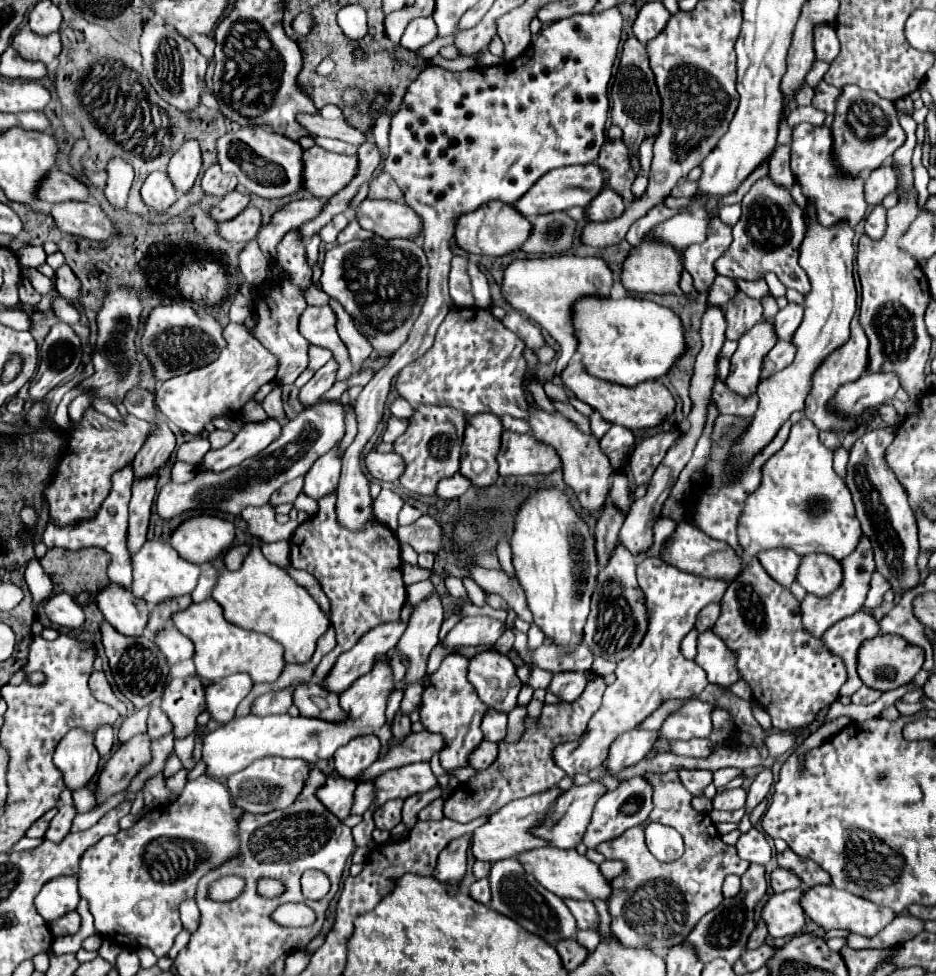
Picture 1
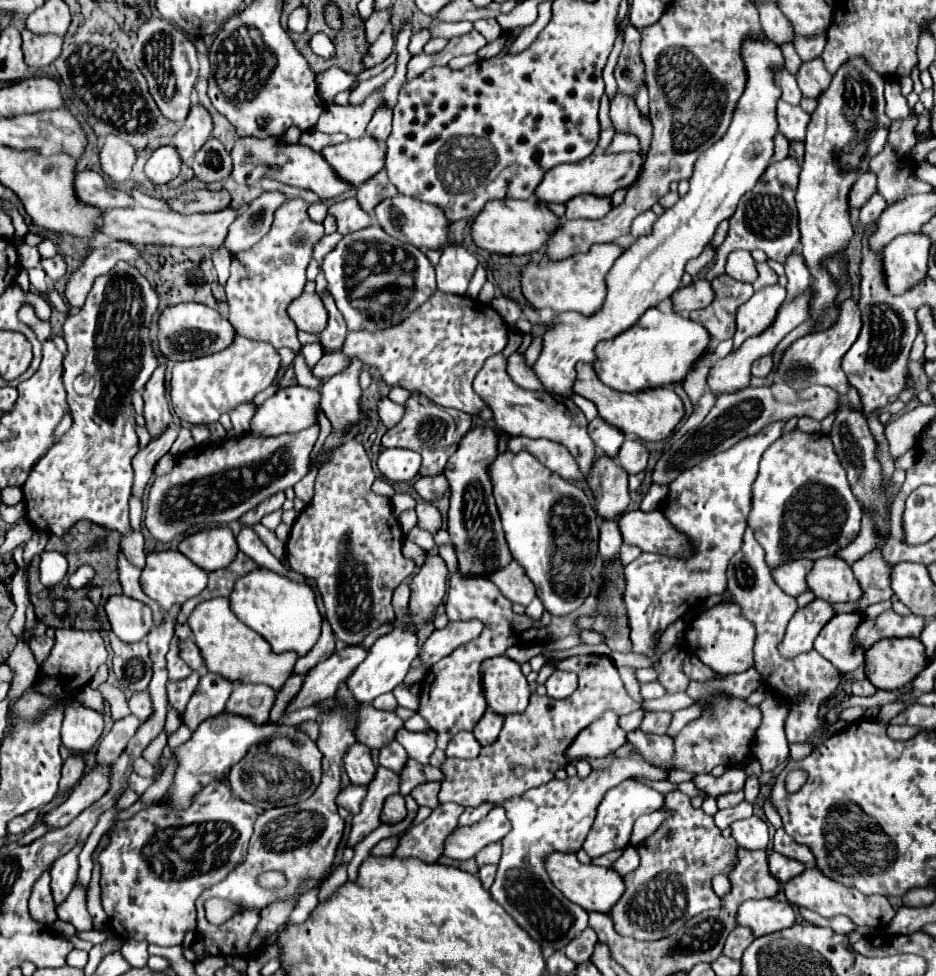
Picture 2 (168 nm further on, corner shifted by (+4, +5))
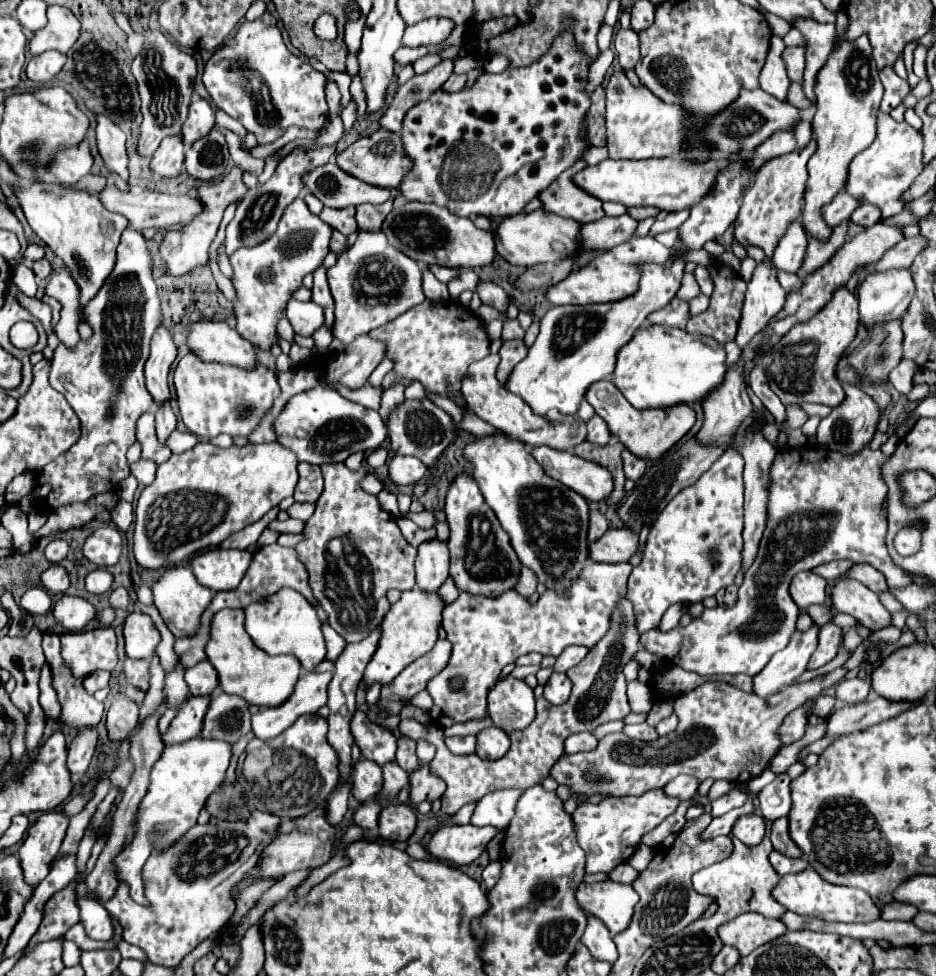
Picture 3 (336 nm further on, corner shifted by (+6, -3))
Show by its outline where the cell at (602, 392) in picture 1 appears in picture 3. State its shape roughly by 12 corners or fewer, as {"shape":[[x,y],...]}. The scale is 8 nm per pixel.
{"shape":[[607,380],[585,400],[629,452],[661,458],[693,428],[689,404],[637,410]]}

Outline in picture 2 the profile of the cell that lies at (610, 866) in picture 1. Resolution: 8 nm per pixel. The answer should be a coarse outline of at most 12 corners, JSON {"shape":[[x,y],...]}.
{"shape":[[627,846],[619,860],[613,862],[621,876],[639,866],[639,854]]}

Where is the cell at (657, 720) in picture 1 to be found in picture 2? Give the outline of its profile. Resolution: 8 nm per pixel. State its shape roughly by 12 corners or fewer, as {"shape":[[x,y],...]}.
{"shape":[[635,710],[621,716],[621,726],[625,732],[639,728],[645,712]]}

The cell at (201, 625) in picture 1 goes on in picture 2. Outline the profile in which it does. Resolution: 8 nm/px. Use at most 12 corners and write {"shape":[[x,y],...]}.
{"shape":[[227,598],[187,622],[209,672],[281,688],[297,654],[231,614]]}

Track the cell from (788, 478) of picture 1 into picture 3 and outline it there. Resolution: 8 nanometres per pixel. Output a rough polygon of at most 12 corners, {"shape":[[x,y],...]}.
{"shape":[[779,452],[735,606],[641,634],[701,676],[755,676],[789,644],[797,572],[885,548],[885,458]]}

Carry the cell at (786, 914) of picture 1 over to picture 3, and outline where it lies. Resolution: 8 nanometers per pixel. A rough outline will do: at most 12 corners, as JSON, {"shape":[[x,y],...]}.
{"shape":[[741,914],[717,930],[721,942],[751,954],[785,932],[783,922]]}

